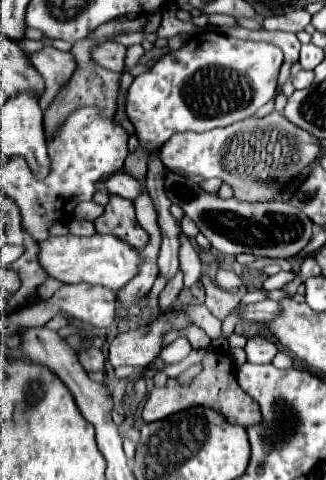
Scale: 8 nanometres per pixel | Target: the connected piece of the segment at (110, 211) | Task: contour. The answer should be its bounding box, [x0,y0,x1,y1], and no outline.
[95,194,147,250]

